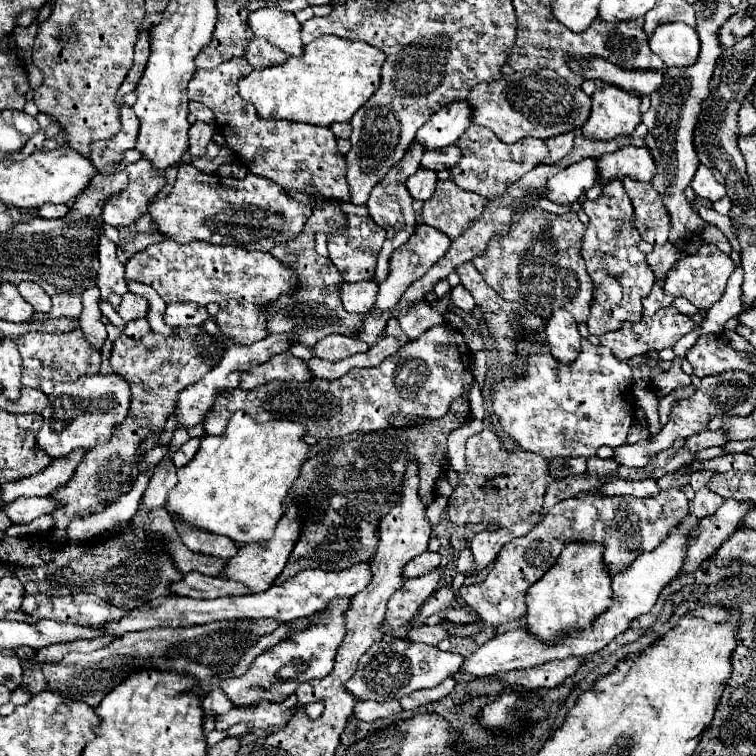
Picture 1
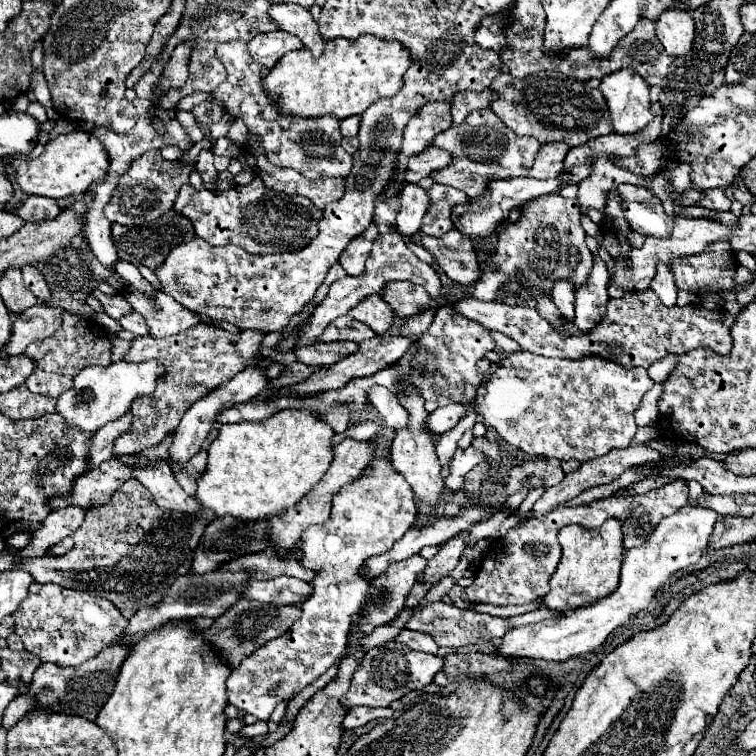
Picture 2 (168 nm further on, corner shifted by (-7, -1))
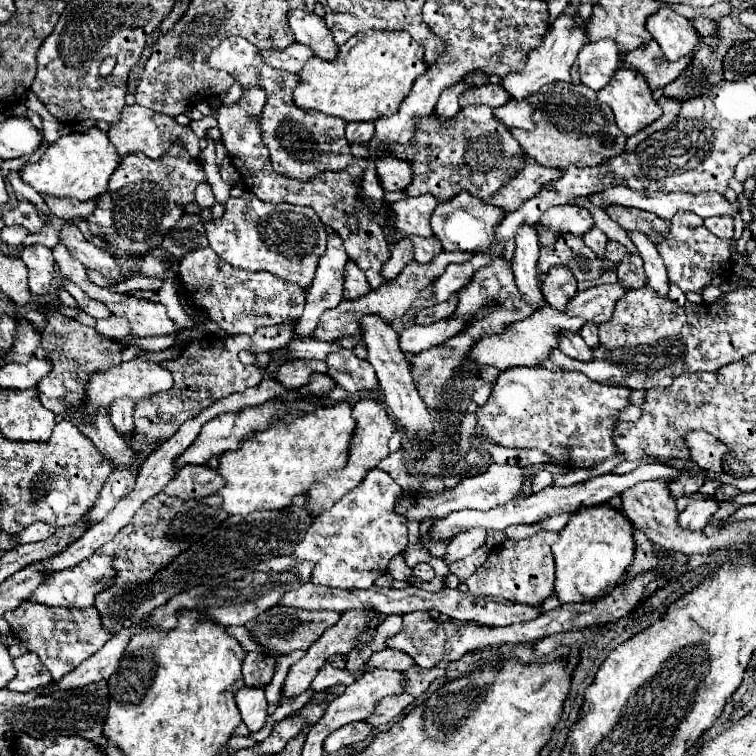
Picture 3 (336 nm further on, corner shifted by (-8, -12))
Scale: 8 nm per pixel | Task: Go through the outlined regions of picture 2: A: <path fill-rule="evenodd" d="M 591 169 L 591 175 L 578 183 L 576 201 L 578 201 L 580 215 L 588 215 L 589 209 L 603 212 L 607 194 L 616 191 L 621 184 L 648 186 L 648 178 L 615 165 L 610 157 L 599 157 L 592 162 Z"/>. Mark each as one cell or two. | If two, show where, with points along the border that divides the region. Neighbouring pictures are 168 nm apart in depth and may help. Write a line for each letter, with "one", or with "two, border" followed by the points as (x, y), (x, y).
A: one

